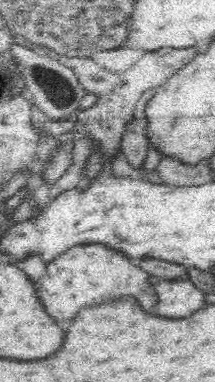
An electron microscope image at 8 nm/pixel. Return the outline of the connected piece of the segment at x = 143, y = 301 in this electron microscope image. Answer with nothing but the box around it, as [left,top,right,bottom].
[36,243,158,319]

